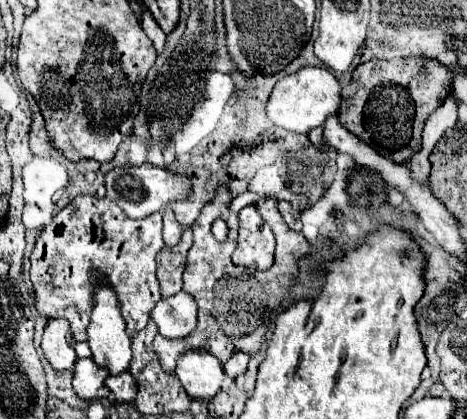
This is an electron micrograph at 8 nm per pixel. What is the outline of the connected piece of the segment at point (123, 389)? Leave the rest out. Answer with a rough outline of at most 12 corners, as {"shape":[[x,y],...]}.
{"shape":[[128,371],[108,377],[104,385],[118,403],[132,403],[136,381]]}

